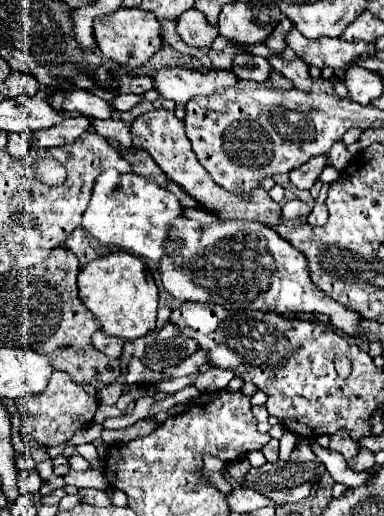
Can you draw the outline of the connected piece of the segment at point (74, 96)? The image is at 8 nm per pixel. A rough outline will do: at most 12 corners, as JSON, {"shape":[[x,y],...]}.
{"shape":[[73,90],[57,94],[59,110],[109,120],[115,110],[103,98]]}

